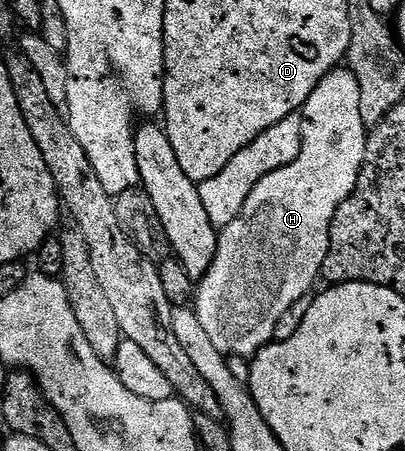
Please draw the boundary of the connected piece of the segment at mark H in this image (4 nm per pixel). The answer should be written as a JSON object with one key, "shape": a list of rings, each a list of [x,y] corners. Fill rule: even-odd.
{"shape":[[[341,66],[327,72],[304,103],[302,150],[298,150],[298,158],[294,158],[290,166],[282,166],[282,170],[266,174],[266,178],[250,190],[250,198],[246,198],[242,214],[238,214],[238,218],[234,218],[234,222],[219,233],[214,262],[194,292],[194,310],[210,342],[218,346],[223,356],[251,358],[273,343],[274,330],[282,314],[297,307],[301,303],[299,300],[313,291],[311,288],[316,280],[321,279],[320,271],[330,246],[332,219],[338,206],[350,198],[366,154],[369,129],[362,122],[361,99],[358,78],[354,78],[347,67]]]}

